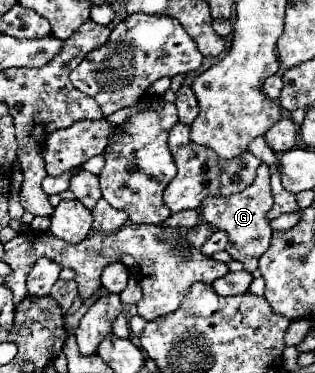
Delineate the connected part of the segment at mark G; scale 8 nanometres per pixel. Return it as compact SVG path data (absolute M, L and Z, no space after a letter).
M262 164L258 168L256 180L238 194L232 196L216 196L216 198L204 198L204 202L200 204L198 212L204 224L216 228L216 230L224 230L228 234L228 246L226 252L232 256L232 260L238 260L244 264L244 270L254 272L258 268L258 258L266 252L266 248L270 246L270 238L272 238L272 226L270 220L266 218L266 214L272 208L272 192L270 192L270 166Z

